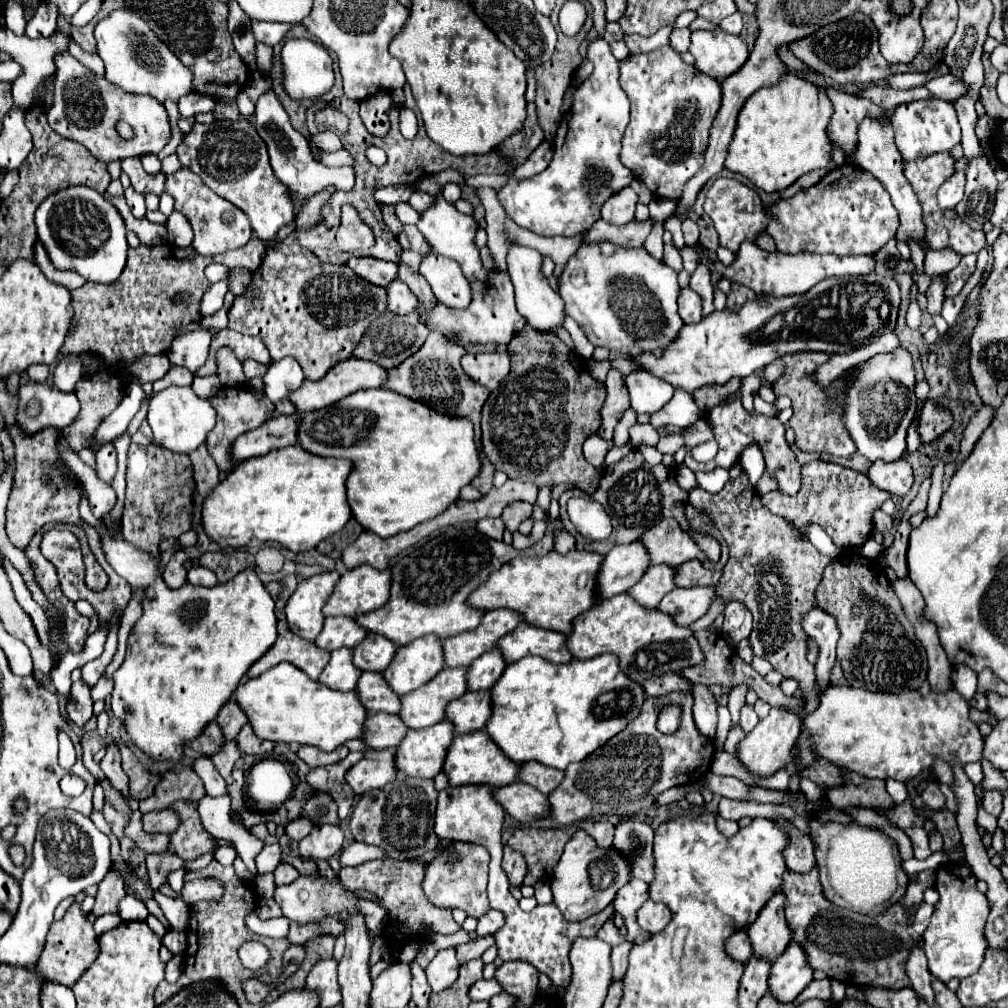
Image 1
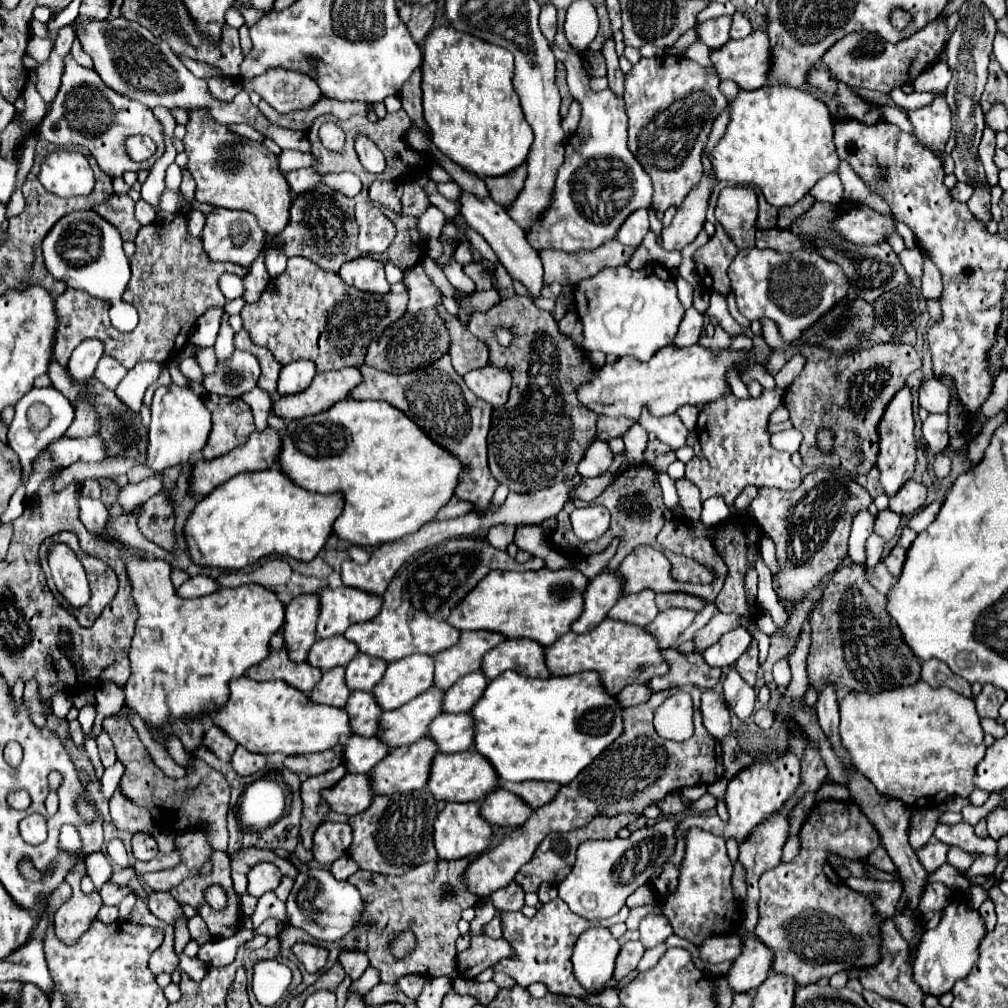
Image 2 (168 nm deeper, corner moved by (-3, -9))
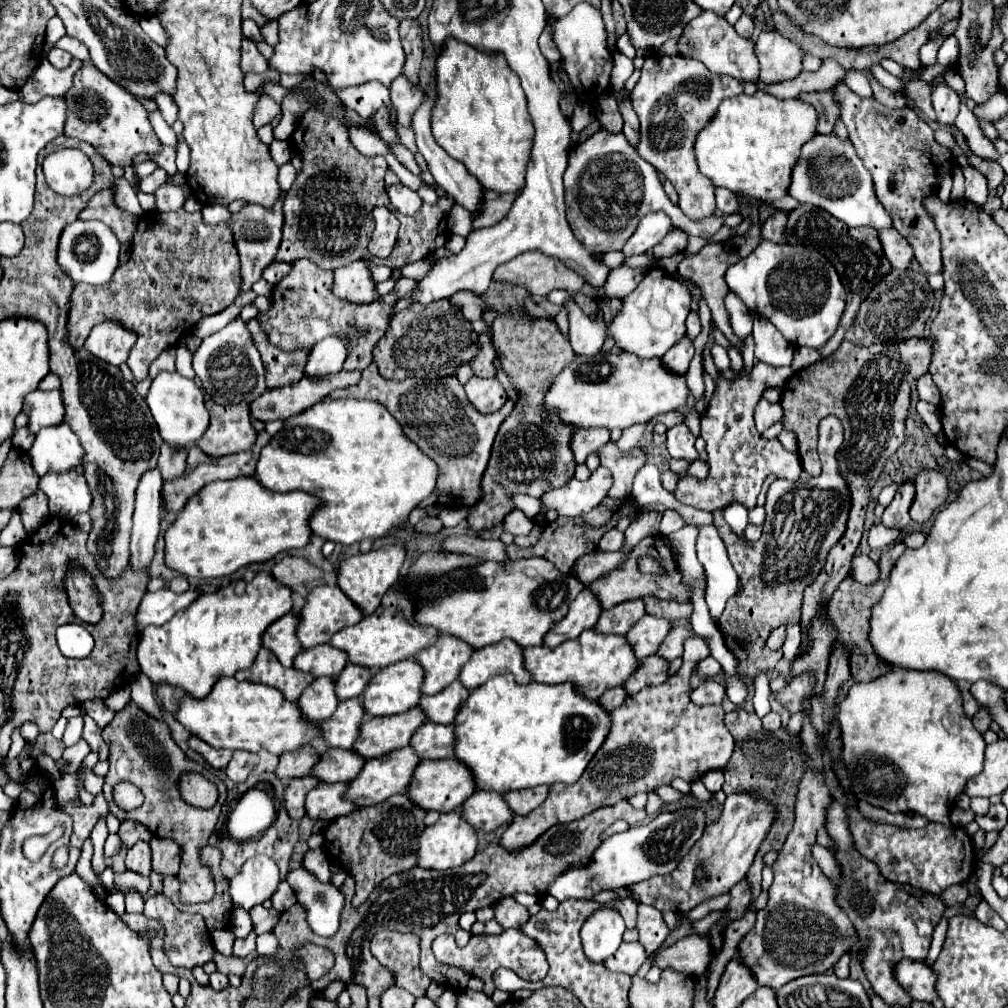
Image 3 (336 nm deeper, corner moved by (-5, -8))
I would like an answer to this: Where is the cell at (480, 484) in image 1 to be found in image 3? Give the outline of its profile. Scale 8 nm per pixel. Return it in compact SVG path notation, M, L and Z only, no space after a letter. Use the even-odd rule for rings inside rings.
M370 364L362 370L362 378L356 386L334 390L330 398L356 398L384 404L402 424L404 432L422 448L422 452L440 466L438 488L426 502L422 502L422 506L440 504L446 508L472 508L482 498L480 478L484 476L494 436L498 432L498 426L512 410L512 402L506 402L506 406L502 406L496 414L476 412L456 376L444 376L432 382L418 378L392 382L380 376L376 364Z

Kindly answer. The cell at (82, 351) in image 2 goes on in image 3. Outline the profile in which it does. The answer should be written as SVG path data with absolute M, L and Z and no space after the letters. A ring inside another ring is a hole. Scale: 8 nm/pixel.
M102 322L96 324L90 336L84 342L84 350L94 354L96 358L108 364L122 364L126 362L128 350L136 342L136 334L122 328L118 322Z

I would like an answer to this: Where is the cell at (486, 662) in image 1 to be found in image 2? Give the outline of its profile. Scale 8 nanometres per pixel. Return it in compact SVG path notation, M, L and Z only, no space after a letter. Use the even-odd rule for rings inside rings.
M480 671L458 679L458 683L454 683L446 691L446 695L442 699L442 711L444 713L470 711L470 707L474 707L474 703L482 697L482 691L486 689L486 685L488 685L488 681Z

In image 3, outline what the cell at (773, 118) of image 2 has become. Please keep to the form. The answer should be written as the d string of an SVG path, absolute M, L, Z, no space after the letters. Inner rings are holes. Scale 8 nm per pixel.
M764 90L752 96L738 94L726 98L714 120L698 134L696 160L700 172L708 176L714 186L724 186L732 192L742 190L764 202L780 200L792 184L792 166L796 166L796 158L800 158L800 148L816 136L816 122L816 110L812 110L808 102L800 102L800 98L780 100Z

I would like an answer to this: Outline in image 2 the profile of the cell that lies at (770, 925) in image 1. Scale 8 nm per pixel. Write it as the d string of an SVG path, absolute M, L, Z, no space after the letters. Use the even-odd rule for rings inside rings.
M750 935L728 973L730 989L734 993L750 993L758 985L762 985L770 973L772 957L774 953L766 945L758 943L754 935Z

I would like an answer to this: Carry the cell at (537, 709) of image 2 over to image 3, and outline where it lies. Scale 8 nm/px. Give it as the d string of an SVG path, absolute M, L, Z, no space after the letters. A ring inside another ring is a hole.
M512 674L490 678L484 686L472 690L470 698L458 710L456 726L456 758L464 762L476 780L478 790L494 790L506 794L510 790L534 788L540 784L574 784L596 750L604 744L610 730L610 712L600 702L584 698L570 682L562 684L516 684Z

